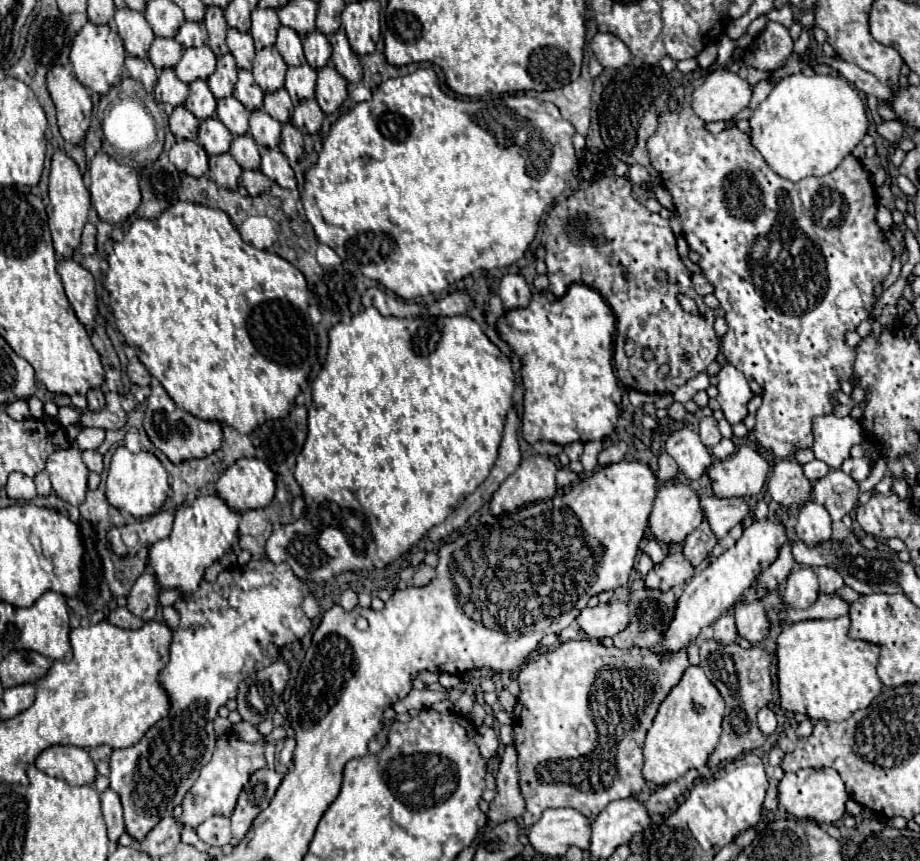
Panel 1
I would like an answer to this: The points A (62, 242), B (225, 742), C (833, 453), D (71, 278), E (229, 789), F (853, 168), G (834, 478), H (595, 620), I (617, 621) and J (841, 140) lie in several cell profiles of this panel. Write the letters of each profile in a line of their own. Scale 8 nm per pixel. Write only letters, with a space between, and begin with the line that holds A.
A
B E
C
D
F
G
H I
J

